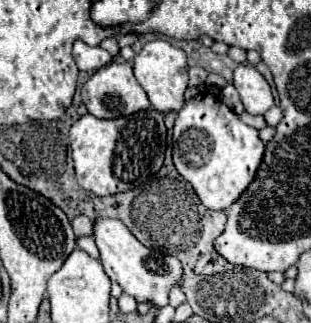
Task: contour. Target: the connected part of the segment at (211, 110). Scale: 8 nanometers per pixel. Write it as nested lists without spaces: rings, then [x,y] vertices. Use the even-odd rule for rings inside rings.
[[[197,94],[187,100],[173,126],[173,164],[193,186],[209,210],[227,210],[253,182],[265,156],[259,130],[247,126],[227,104],[213,94]]]

